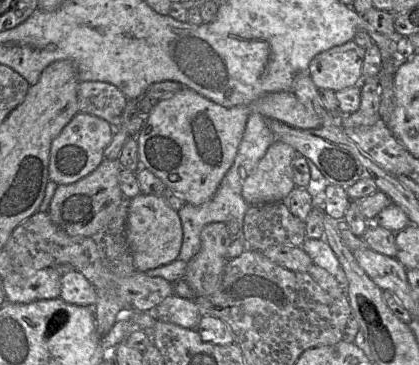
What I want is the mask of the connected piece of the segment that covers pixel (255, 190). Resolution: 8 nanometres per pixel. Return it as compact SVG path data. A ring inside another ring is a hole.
M275 141L256 170L244 181L244 200L250 206L286 200L296 188L293 161L297 155L290 145Z

